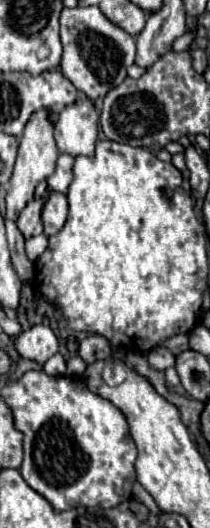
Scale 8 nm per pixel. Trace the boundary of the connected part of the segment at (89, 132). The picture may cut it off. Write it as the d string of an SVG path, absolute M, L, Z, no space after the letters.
M81 97L67 105L55 121L55 141L59 151L77 155L93 155L99 133L99 111L95 101Z

